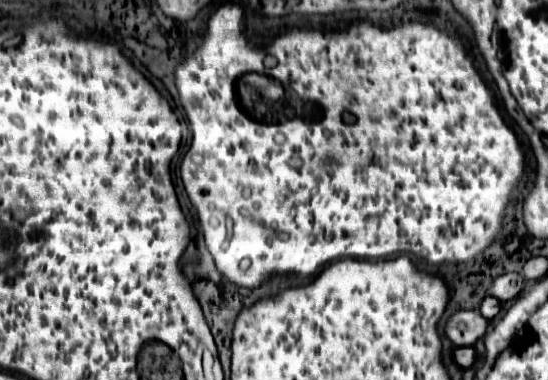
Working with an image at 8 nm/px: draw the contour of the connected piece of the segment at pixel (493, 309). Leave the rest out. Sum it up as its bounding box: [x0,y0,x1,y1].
[481,296,501,320]

